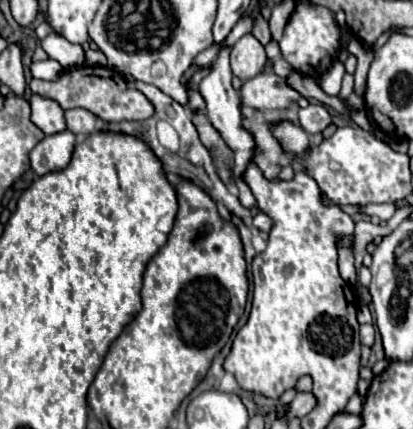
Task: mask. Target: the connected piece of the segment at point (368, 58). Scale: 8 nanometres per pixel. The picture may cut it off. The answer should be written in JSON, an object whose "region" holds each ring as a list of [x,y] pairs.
{"region":[[[352,38],[350,40],[348,50],[358,58],[358,68],[354,72],[354,78],[356,78],[354,92],[358,96],[362,96],[364,94],[364,88],[366,88],[366,74],[368,74],[368,68],[370,68],[370,62],[372,62],[374,54],[372,54],[372,48],[366,46],[366,44],[362,44],[358,38]]]}

